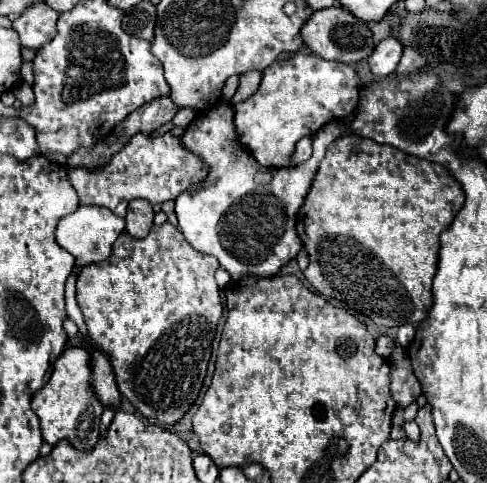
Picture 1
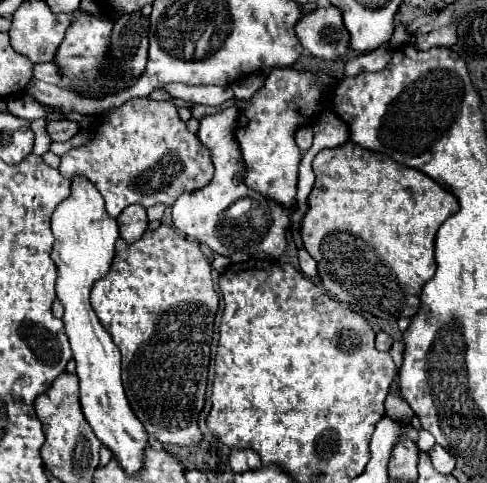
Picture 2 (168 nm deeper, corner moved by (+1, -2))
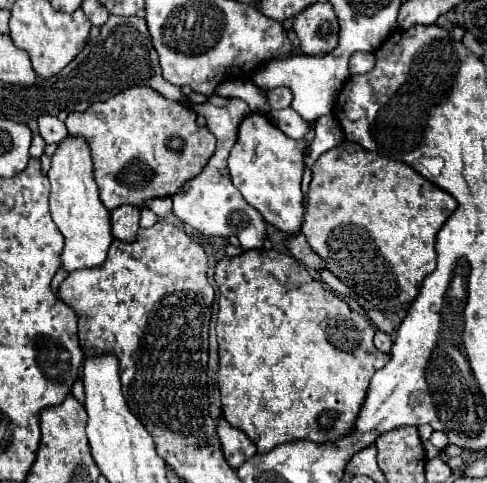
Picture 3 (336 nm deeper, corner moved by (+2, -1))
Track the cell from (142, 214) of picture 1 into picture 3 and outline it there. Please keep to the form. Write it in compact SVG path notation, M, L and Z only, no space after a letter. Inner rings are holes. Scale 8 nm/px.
M120 205L114 211L110 211L110 223L112 223L112 235L114 239L132 243L136 239L140 221L140 209L134 205Z

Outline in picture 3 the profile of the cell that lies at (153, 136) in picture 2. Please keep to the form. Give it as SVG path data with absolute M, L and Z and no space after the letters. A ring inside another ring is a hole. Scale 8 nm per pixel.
M132 87L120 91L118 95L90 105L84 113L70 113L66 119L66 128L70 135L84 137L92 149L94 159L94 179L100 189L100 201L108 211L120 205L140 205L154 197L172 197L184 181L196 177L214 155L214 135L210 129L196 123L196 113L180 103L170 101L148 87Z

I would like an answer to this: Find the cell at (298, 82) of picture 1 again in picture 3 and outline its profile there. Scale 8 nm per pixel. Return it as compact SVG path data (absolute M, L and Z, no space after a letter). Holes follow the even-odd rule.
M250 113L240 123L236 143L228 157L230 175L244 199L260 211L266 223L288 235L298 235L304 223L304 195L300 191L304 153L304 140L295 141L286 137L266 115Z

